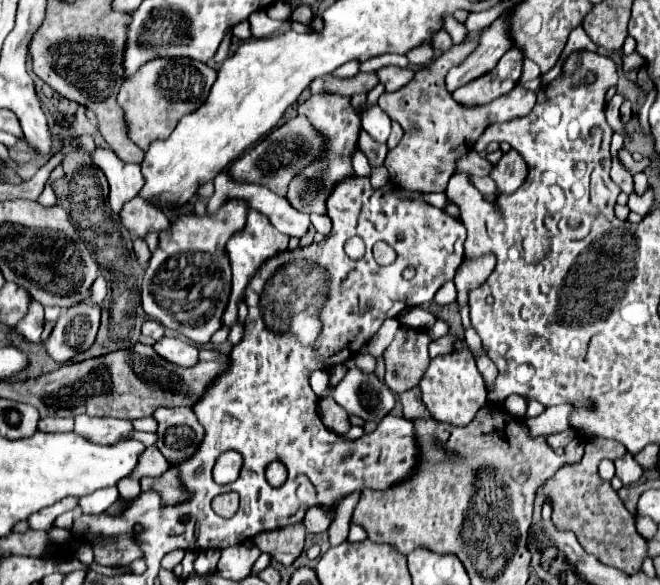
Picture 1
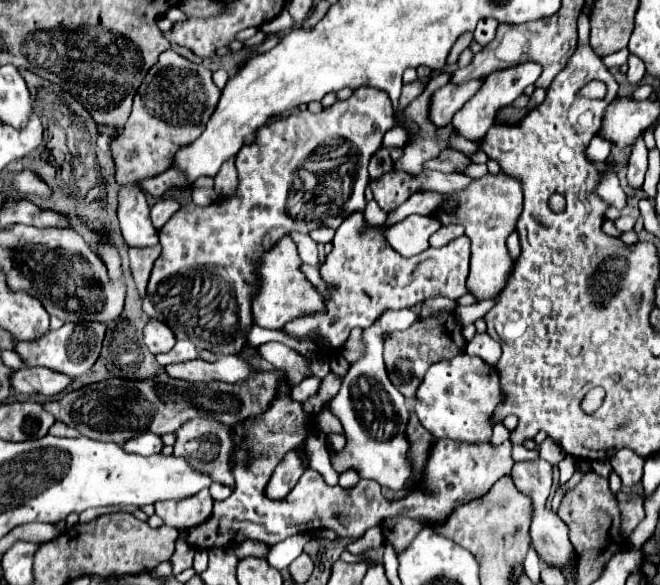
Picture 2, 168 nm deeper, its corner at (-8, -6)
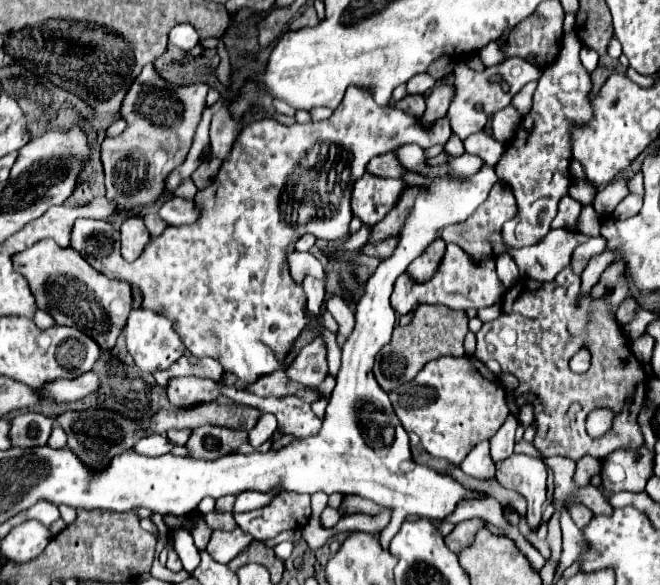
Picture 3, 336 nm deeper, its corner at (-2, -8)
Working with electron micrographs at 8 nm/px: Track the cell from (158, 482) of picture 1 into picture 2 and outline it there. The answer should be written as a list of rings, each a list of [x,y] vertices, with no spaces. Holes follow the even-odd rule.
[[[202,490],[196,498],[188,498],[184,502],[156,502],[156,514],[164,520],[164,524],[182,530],[204,524],[212,514],[212,496],[208,490]]]

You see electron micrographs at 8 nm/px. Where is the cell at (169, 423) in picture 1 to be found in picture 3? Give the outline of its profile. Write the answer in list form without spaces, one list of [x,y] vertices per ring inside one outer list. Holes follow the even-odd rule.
[[[200,426],[194,428],[186,450],[190,458],[202,458],[202,460],[214,460],[218,456],[232,454],[242,444],[248,444],[248,432],[246,430],[232,430],[222,426]]]

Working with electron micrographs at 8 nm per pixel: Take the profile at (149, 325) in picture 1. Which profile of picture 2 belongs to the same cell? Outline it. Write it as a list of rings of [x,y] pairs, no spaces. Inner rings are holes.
[[[150,320],[144,326],[144,344],[156,356],[162,352],[170,352],[176,344],[176,336],[168,324],[164,324],[160,320]]]

